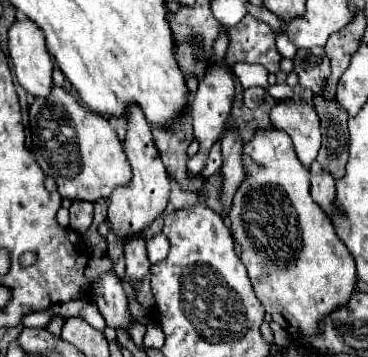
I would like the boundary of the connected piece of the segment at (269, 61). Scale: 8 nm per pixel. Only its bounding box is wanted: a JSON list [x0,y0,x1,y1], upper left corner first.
[228,16,280,72]

